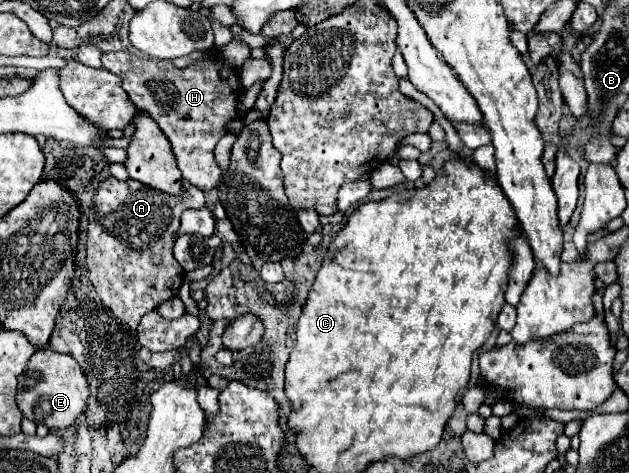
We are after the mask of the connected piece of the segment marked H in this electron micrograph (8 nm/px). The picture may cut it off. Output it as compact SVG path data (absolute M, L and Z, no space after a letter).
M130 52L102 54L102 66L122 78L122 88L136 108L148 112L166 134L182 180L202 192L210 192L222 174L212 152L220 136L226 134L226 124L234 118L242 92L238 72L226 62L212 58L196 62L190 68L174 68L170 60L144 60Z

